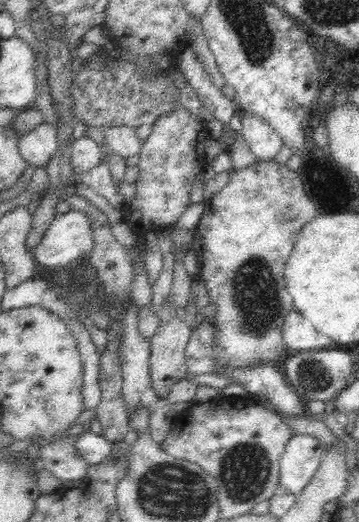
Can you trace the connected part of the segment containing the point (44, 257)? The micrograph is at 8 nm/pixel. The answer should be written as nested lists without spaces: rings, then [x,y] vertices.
[[[71,209],[66,214],[57,214],[42,241],[32,253],[38,265],[54,270],[62,269],[78,261],[82,256],[89,256],[93,247],[90,220],[77,209]]]

